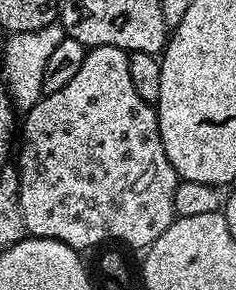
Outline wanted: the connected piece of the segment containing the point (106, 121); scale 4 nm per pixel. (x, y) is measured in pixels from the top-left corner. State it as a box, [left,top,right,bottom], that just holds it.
[18,46,178,252]

